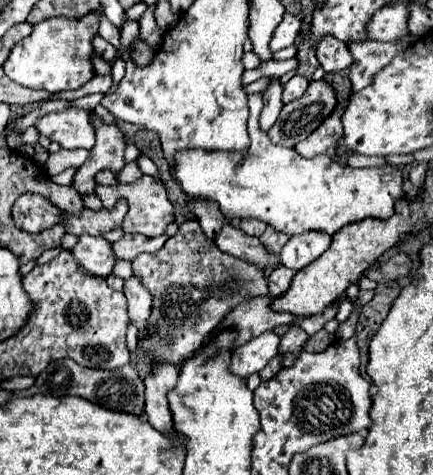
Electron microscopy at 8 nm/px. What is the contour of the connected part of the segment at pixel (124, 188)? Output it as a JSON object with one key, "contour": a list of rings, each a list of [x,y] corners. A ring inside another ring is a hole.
{"contour":[[[143,175],[139,181],[135,181],[131,185],[129,183],[121,183],[117,187],[97,185],[95,193],[99,195],[99,199],[103,201],[105,207],[113,207],[119,197],[125,197],[129,201],[129,213],[127,213],[127,217],[121,223],[121,229],[125,233],[141,233],[141,235],[147,235],[147,237],[157,237],[157,235],[165,233],[165,227],[171,221],[175,221],[175,209],[173,209],[173,205],[167,199],[167,191],[165,191],[163,181],[155,179],[151,175]]]}

